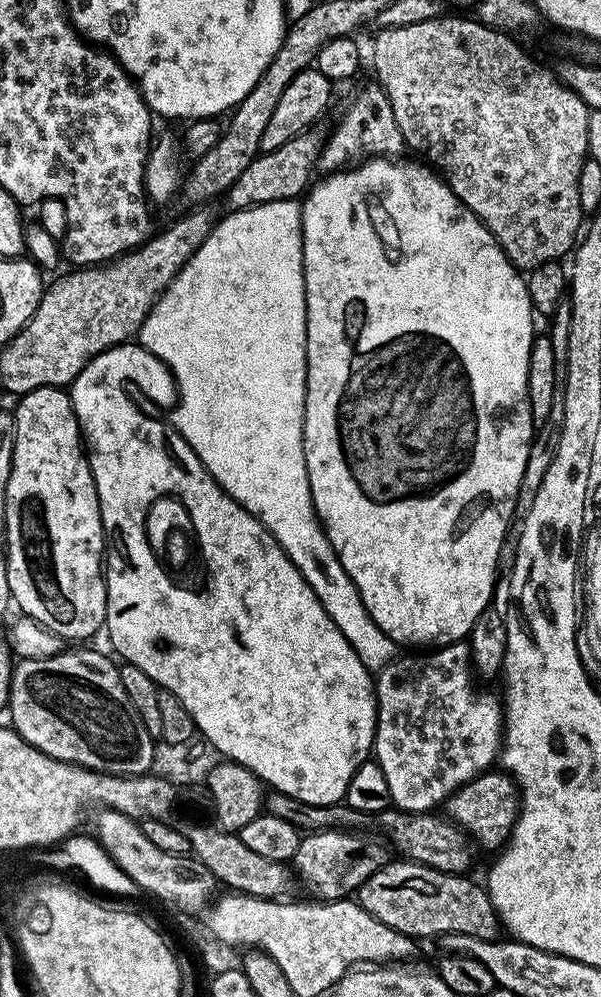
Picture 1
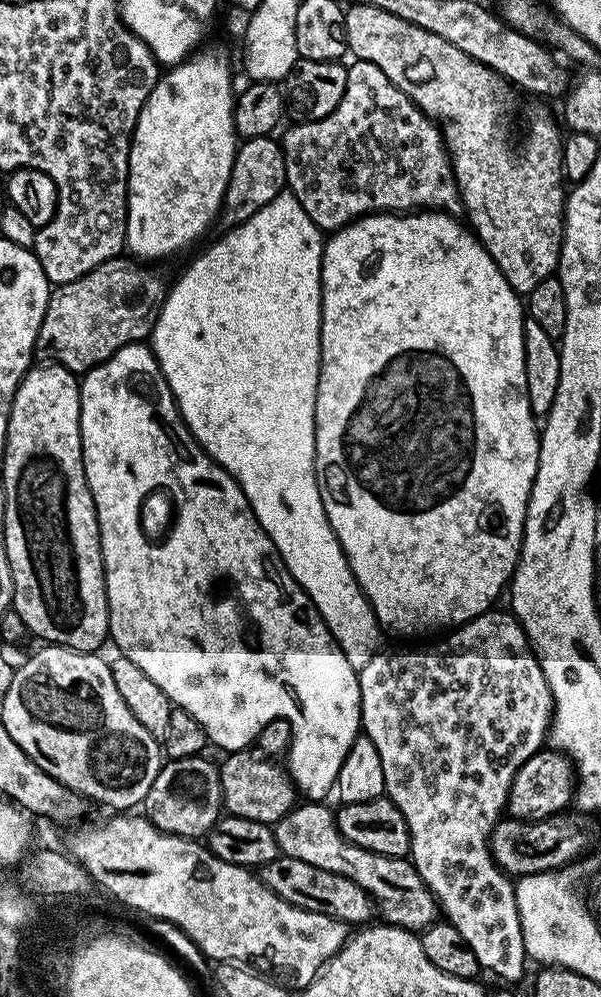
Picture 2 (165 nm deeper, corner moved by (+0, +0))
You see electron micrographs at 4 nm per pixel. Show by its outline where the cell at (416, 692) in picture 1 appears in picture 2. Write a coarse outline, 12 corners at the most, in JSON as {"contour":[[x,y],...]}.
{"contour":[[511,611],[359,669],[410,859],[524,976],[488,840],[552,695]]}

